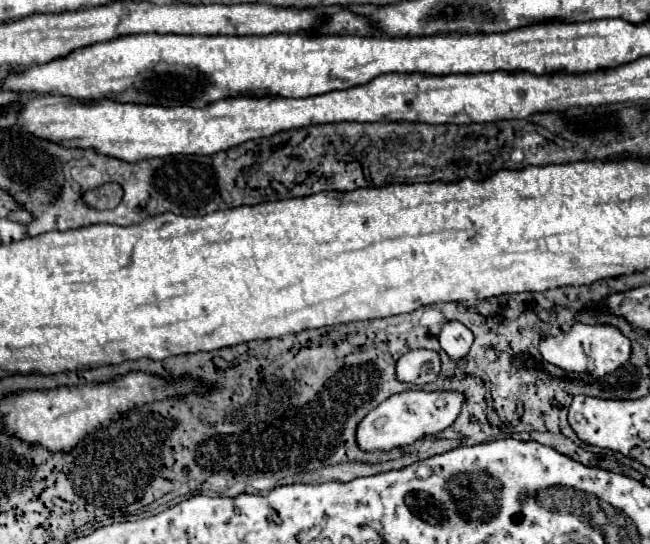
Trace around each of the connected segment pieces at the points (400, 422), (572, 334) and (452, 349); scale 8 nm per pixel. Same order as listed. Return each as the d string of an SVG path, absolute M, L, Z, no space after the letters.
M408 389L388 397L376 409L372 409L362 423L358 425L356 439L360 449L364 451L390 451L394 447L410 445L424 435L434 435L450 427L462 411L466 395L462 391L424 391L424 389Z
M574 323L570 331L562 331L558 335L542 337L538 345L544 361L564 369L564 371L576 371L576 373L590 373L594 377L604 377L606 373L612 373L616 367L628 361L630 357L630 339L620 333L618 327L610 323L598 323L598 325L586 325L586 323Z
M448 321L440 331L440 345L450 359L462 359L468 353L472 339L472 331L458 321Z

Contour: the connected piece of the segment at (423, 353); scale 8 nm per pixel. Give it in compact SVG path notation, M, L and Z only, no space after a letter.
M414 349L396 363L396 377L406 383L432 383L440 373L440 355L432 349Z

